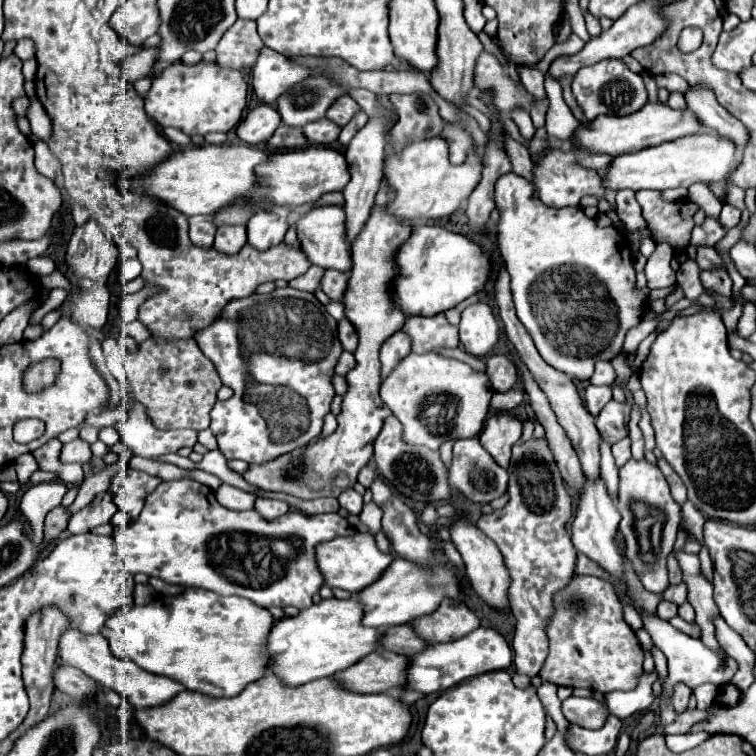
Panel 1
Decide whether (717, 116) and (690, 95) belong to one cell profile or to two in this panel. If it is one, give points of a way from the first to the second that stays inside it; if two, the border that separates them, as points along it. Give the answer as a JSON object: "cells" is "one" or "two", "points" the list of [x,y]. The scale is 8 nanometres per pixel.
{"cells":"one","points":[[704,108]]}

